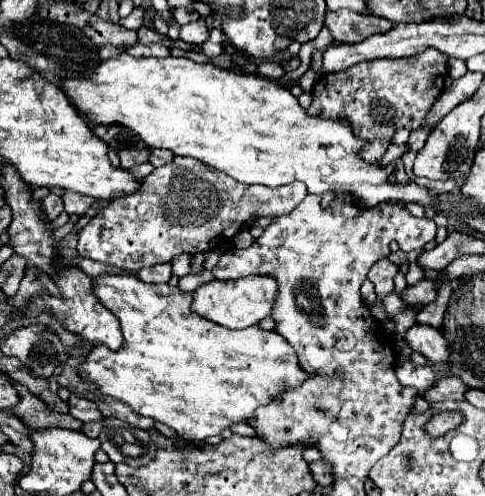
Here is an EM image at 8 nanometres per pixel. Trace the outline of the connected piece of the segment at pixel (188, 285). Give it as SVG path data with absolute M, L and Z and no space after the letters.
M205 270L200 274L189 274L181 278L178 282L178 286L180 290L183 292L194 292L196 288L205 284L206 282L210 282L214 280L214 275L211 270Z

